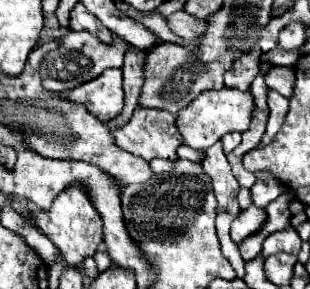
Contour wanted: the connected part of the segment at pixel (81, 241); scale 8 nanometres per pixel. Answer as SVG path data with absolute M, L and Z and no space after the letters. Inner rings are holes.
M69 187L53 201L51 209L33 213L29 217L37 227L61 249L63 257L69 261L69 265L77 267L85 257L93 257L97 251L97 245L103 241L103 221L97 215L95 207L89 201L89 195L81 187Z

